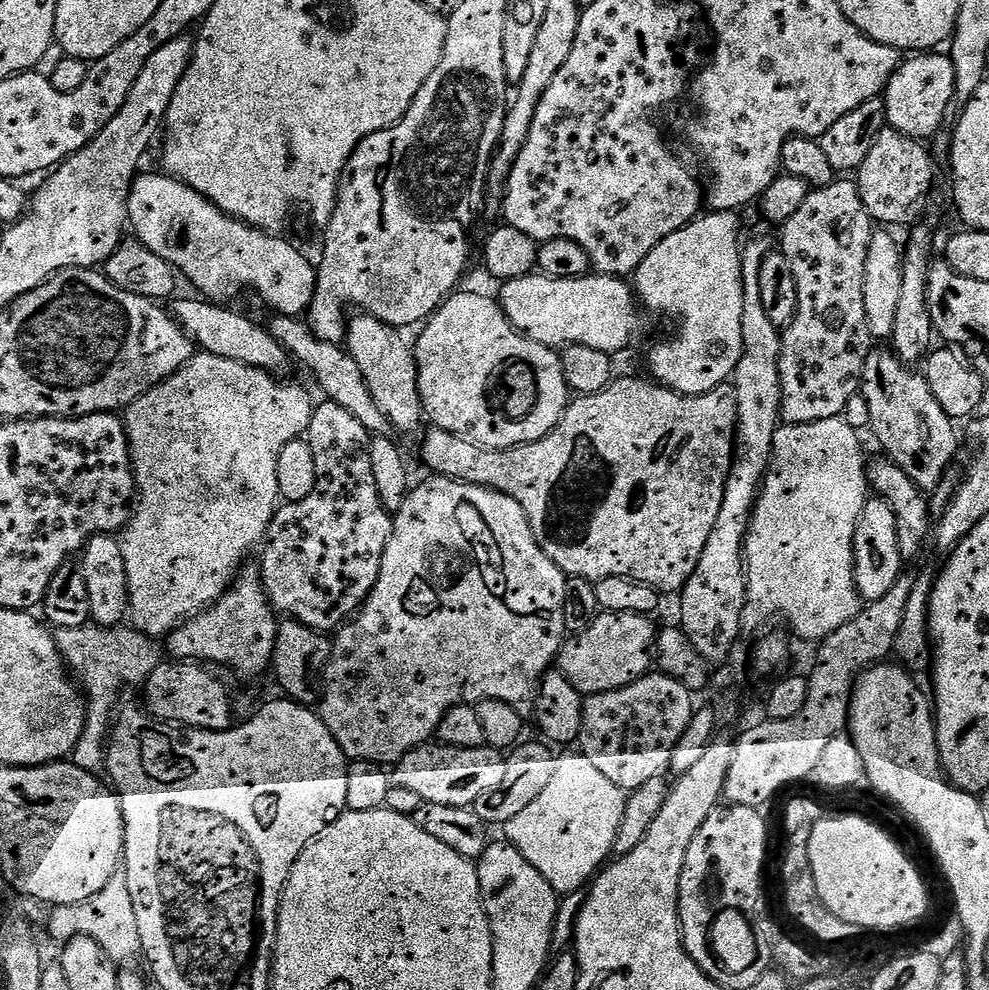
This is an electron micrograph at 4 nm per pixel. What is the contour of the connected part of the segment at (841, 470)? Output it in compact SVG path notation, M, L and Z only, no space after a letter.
M843 418L810 422L809 424L784 424L776 432L774 450L772 451L772 465L768 467L768 477L764 479L764 486L760 489L760 499L756 501L756 510L752 513L752 525L748 527L748 534L744 541L744 557L748 573L748 602L751 609L750 616L756 620L768 620L772 612L780 612L780 616L789 624L787 627L793 633L797 632L804 640L823 642L838 626L846 626L850 618L859 614L862 607L862 597L856 588L856 558L854 552L854 536L864 512L864 505L870 499L870 472L864 469L864 448L860 445L861 433L847 424Z

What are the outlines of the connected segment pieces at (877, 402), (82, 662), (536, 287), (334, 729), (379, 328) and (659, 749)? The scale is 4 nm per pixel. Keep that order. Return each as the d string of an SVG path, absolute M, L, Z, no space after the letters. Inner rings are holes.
M876 346L873 347L872 353L866 358L866 366L864 367L864 382L862 385L862 395L864 396L866 403L870 406L870 432L876 435L876 440L878 443L884 447L884 452L889 461L891 463L898 465L902 470L906 470L906 474L911 478L914 483L916 483L923 492L926 494L932 494L932 491L935 490L936 487L940 484L940 479L943 478L944 475L948 472L948 467L952 464L952 459L956 456L956 451L960 448L960 442L962 446L962 436L958 431L956 433L957 425L954 421L948 417L946 414L946 410L942 410L942 406L938 406L938 398L934 398L934 394L930 386L928 385L928 377L927 375L921 374L920 376L916 373L917 369L915 367L909 366L904 363L903 360L900 359L899 356L896 355L895 351L891 347L888 346Z
M92 622L82 626L56 628L54 635L65 664L82 685L82 692L88 705L88 721L84 723L84 733L70 760L82 770L96 774L106 764L110 725L118 708L116 699L119 698L124 683L143 685L144 681L150 678L150 674L158 670L158 666L162 663L160 648L156 645L159 643L135 626L101 628Z
M533 274L503 285L504 312L513 326L534 342L553 350L581 344L590 350L617 354L632 344L640 332L641 305L627 279L618 276L589 274L571 280L554 280L551 276Z
M435 474L429 475L427 478L429 480L422 481L417 488L415 485L415 487L409 491L406 502L402 506L402 510L395 513L392 526L392 538L384 551L380 578L372 593L368 595L368 600L364 604L364 607L356 613L354 618L349 619L348 623L343 625L343 627L335 633L332 657L324 671L324 690L322 693L322 699L318 704L318 711L320 715L324 717L325 726L330 730L330 734L334 734L338 746L349 761L370 760L373 762L388 762L384 760L389 760L389 762L395 762L401 760L407 752L412 752L416 748L429 743L429 741L436 736L436 731L438 730L438 726L442 722L444 715L447 714L451 708L457 708L459 704L478 706L484 700L501 700L507 704L520 706L523 705L523 700L529 699L528 701L531 701L533 697L539 693L540 680L546 675L546 673L548 673L553 665L557 663L560 650L566 643L566 633L568 632L568 627L566 626L566 594L568 593L569 577L565 576L563 570L560 569L559 566L557 566L557 564L540 548L540 541L537 540L536 535L534 534L532 523L528 521L528 515L526 514L524 507L514 498L510 498L501 492L496 492L493 488L483 488L477 484L464 484L460 480L452 480L448 476L438 476Z
M356 314L348 325L346 347L354 362L358 362L358 370L362 370L362 378L385 412L387 421L402 432L419 433L420 423L425 423L426 413L424 401L420 398L416 354L413 345L404 341L404 336L403 331L384 324L376 316Z
M659 670L622 686L618 690L599 692L584 702L584 718L579 751L595 768L625 794L638 791L646 782L664 776L671 766L671 755L686 733L694 713L693 693L682 682Z

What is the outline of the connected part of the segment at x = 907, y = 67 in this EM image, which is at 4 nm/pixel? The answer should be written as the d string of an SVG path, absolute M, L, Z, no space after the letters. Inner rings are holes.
M916 54L905 59L890 78L882 97L886 106L887 127L921 142L939 130L948 116L948 107L956 100L956 83L951 55Z

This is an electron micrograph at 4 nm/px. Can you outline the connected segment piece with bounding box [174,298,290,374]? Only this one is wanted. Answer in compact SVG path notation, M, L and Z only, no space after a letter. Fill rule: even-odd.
M195 298L196 300L175 301L174 315L179 320L180 325L184 327L185 332L192 337L197 345L200 344L205 353L218 358L230 358L243 364L249 364L255 368L261 368L263 372L273 374L284 374L290 362L290 355L272 336L267 327L255 324L248 316L243 316L240 312L235 312L232 308L224 308L223 303L209 302L204 298Z

